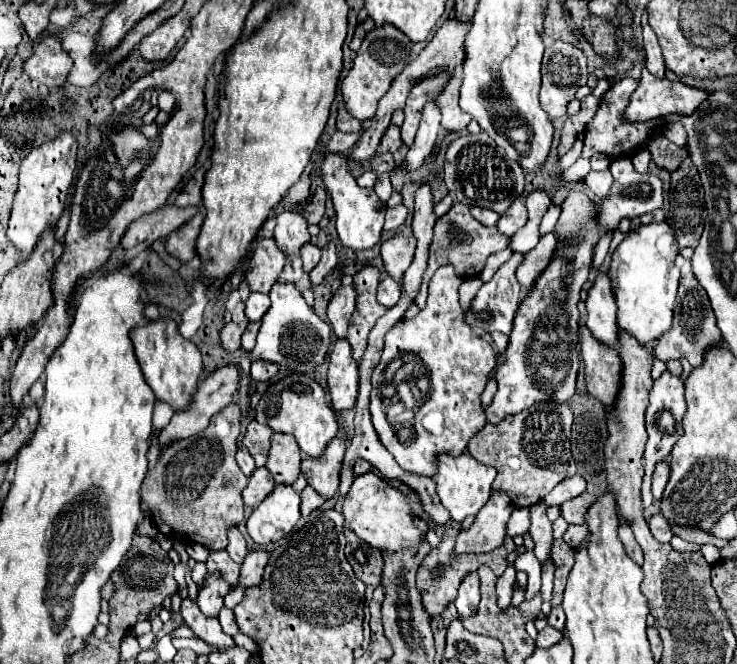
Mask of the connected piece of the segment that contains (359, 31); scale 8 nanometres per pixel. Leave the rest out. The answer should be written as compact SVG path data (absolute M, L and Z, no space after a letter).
M365 19L363 23L359 23L357 25L357 29L355 29L355 37L353 37L353 41L351 41L351 51L357 51L359 49L359 45L361 45L361 41L363 41L363 37L371 31L371 29L375 29L375 25L373 25L373 19Z

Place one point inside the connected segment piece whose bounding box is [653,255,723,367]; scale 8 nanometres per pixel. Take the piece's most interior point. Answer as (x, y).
(693, 333)

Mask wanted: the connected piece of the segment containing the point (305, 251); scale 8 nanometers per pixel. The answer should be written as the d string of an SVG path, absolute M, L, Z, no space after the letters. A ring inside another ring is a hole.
M305 243L301 247L301 257L303 257L303 269L309 273L319 263L319 247L313 243Z

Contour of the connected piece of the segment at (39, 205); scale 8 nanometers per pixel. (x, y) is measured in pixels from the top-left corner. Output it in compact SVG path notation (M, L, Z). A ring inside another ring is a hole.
M63 133L55 141L49 141L33 149L23 161L19 171L19 189L13 197L13 209L7 229L7 239L21 253L21 259L27 259L39 245L45 231L53 231L65 209L65 197L73 181L77 167L77 141L73 135Z

